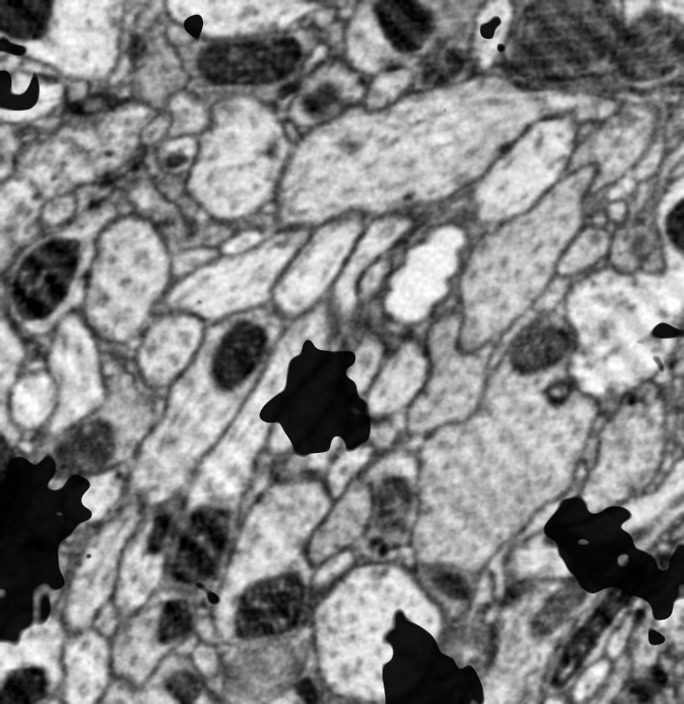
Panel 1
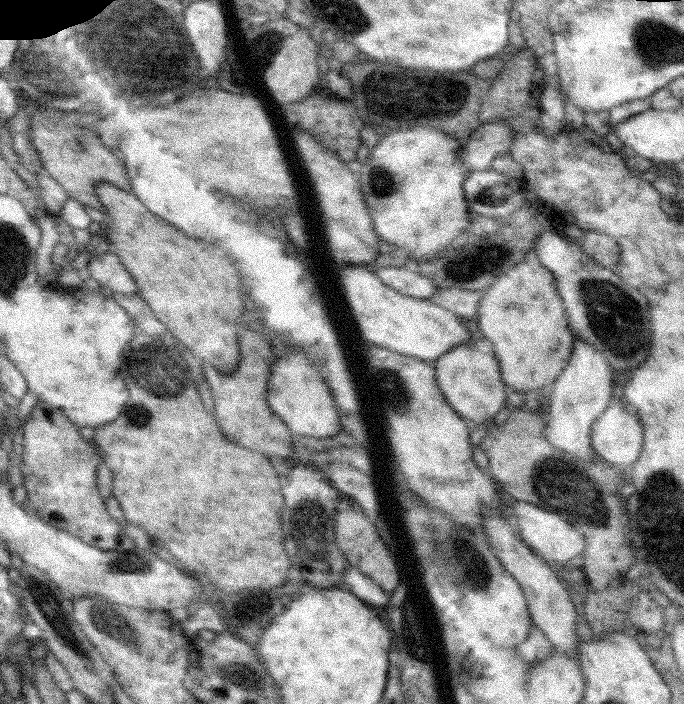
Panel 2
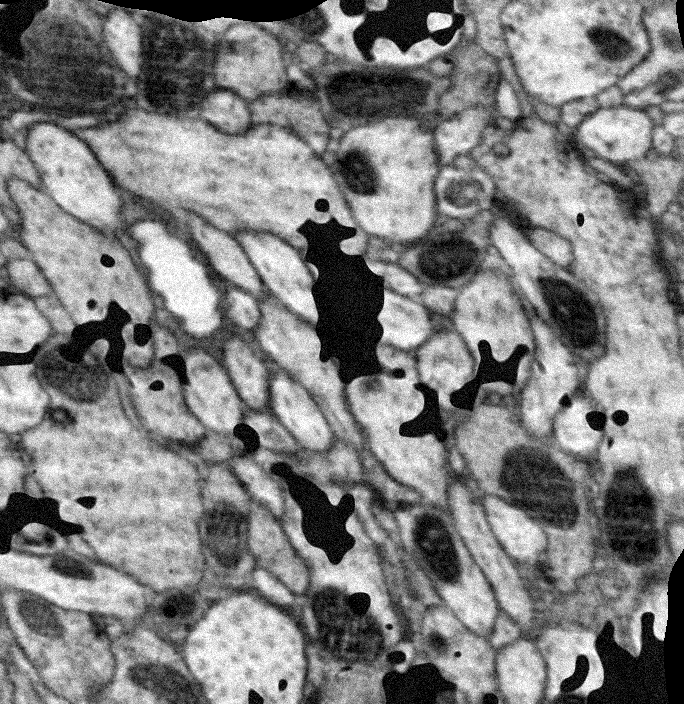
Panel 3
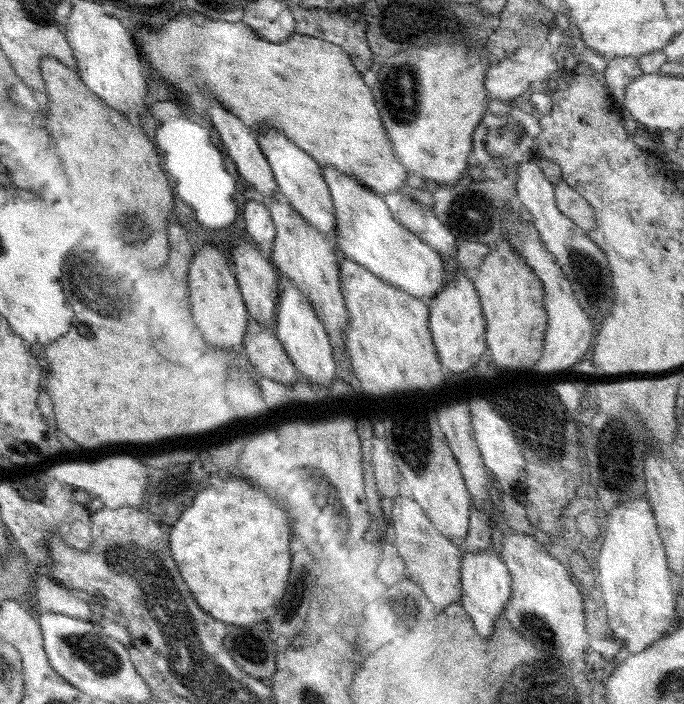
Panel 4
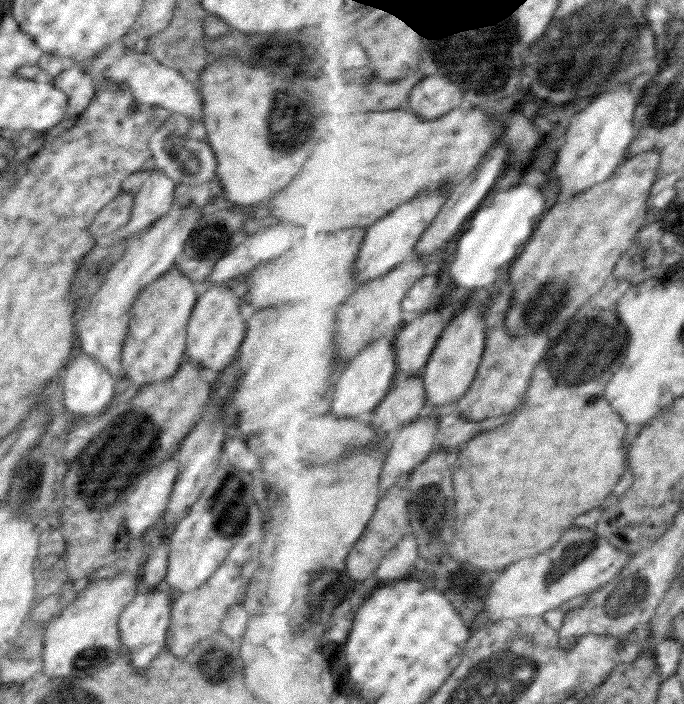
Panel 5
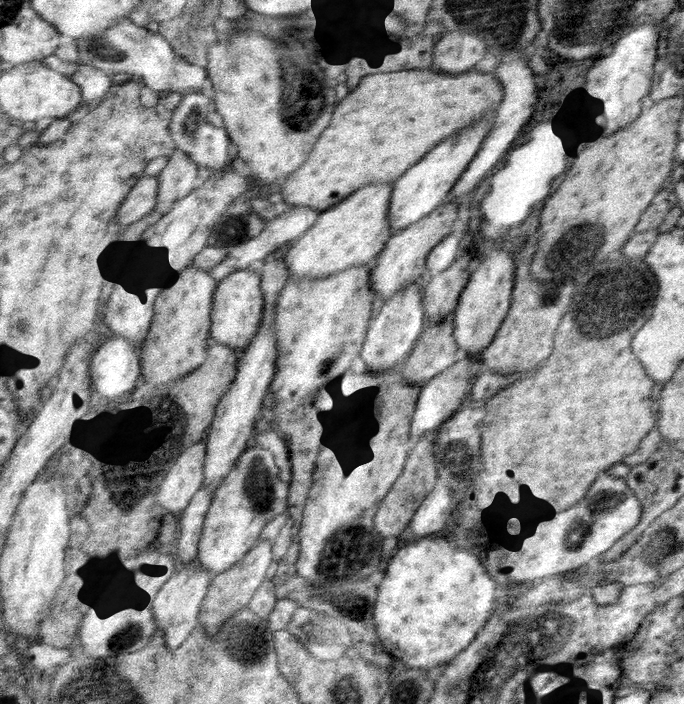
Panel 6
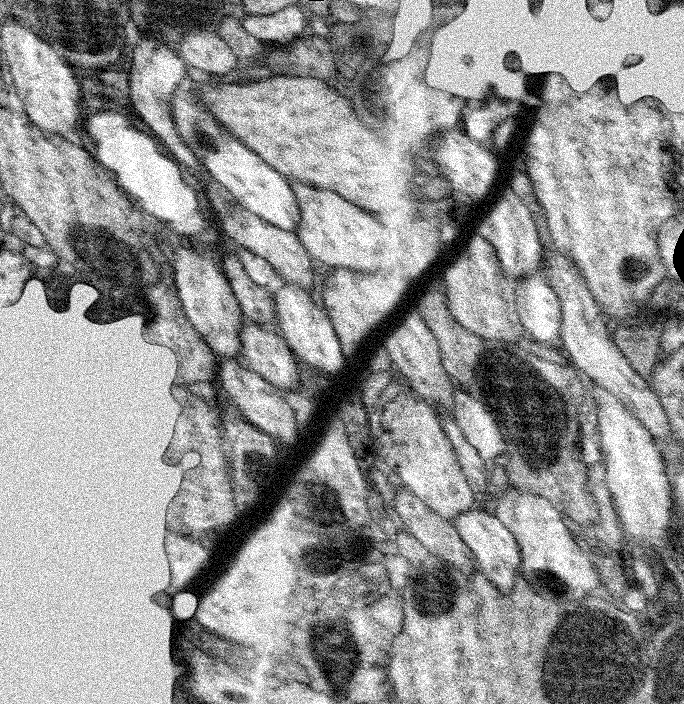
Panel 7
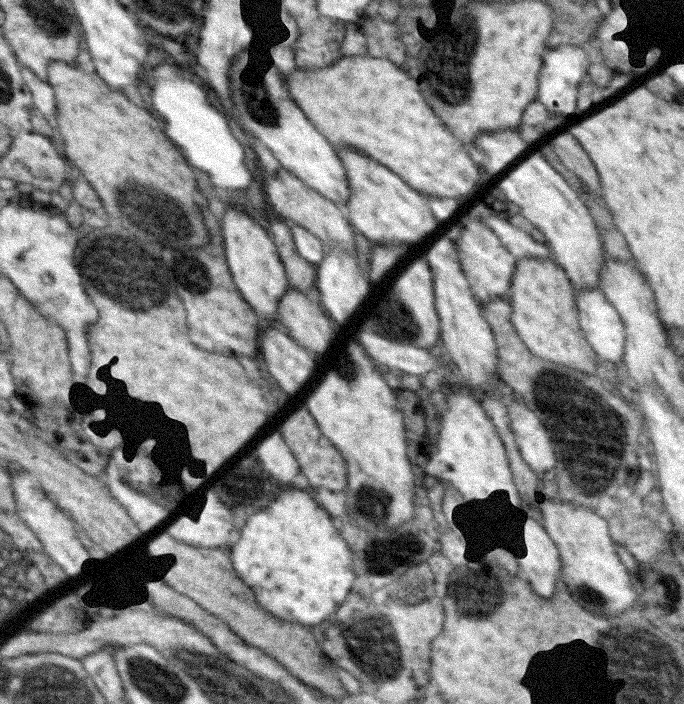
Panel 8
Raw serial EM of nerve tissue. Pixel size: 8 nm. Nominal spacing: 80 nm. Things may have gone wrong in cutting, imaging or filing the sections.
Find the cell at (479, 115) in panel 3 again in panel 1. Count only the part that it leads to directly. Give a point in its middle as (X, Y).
(189, 116)

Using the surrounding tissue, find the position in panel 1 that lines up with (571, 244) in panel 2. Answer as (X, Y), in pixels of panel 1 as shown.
(92, 206)

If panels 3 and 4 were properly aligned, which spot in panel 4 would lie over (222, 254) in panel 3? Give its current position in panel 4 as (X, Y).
(249, 164)

